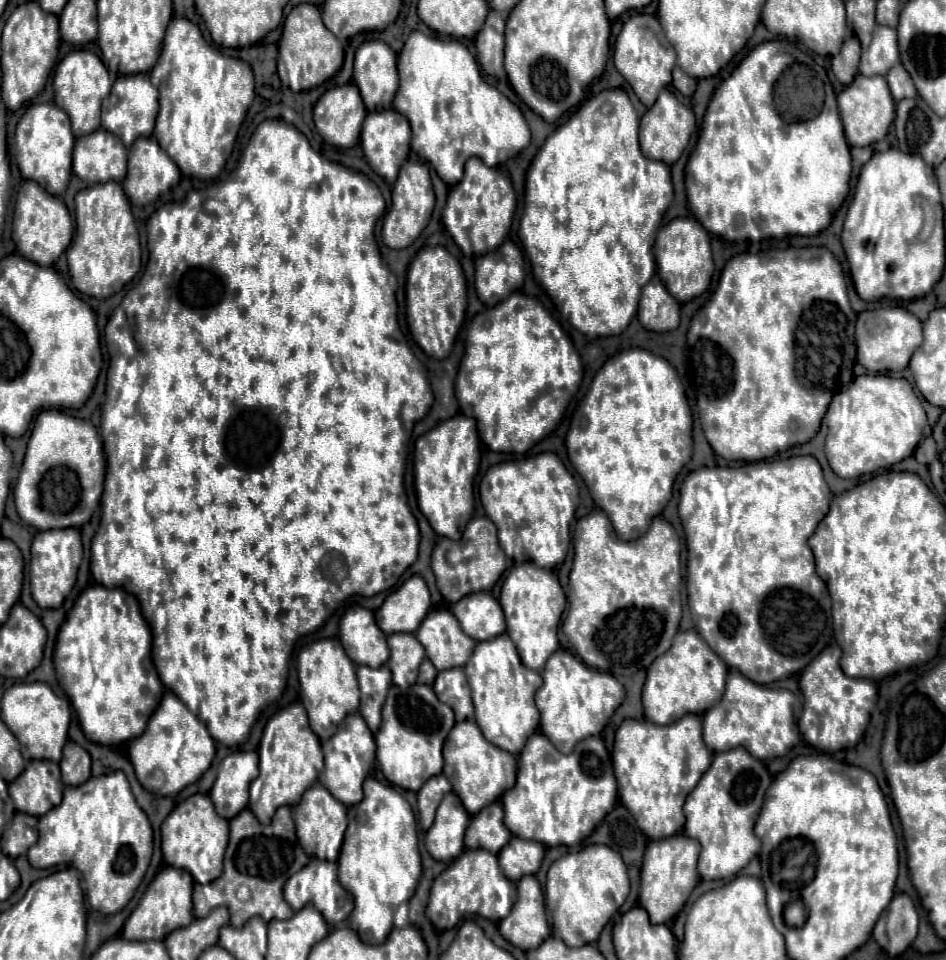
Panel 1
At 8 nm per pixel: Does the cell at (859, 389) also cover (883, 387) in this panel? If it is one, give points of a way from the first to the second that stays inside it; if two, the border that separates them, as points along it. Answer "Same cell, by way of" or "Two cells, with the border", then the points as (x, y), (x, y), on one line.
Same cell, by way of (871, 387)

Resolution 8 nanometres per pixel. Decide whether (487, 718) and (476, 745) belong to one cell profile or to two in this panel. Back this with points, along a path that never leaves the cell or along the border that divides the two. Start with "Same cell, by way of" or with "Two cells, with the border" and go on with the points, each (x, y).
Two cells, with the border (474, 720), (479, 726), (481, 733), (483, 733), (483, 737), (489, 743), (493, 743), (493, 745), (509, 751), (509, 753), (517, 757)

